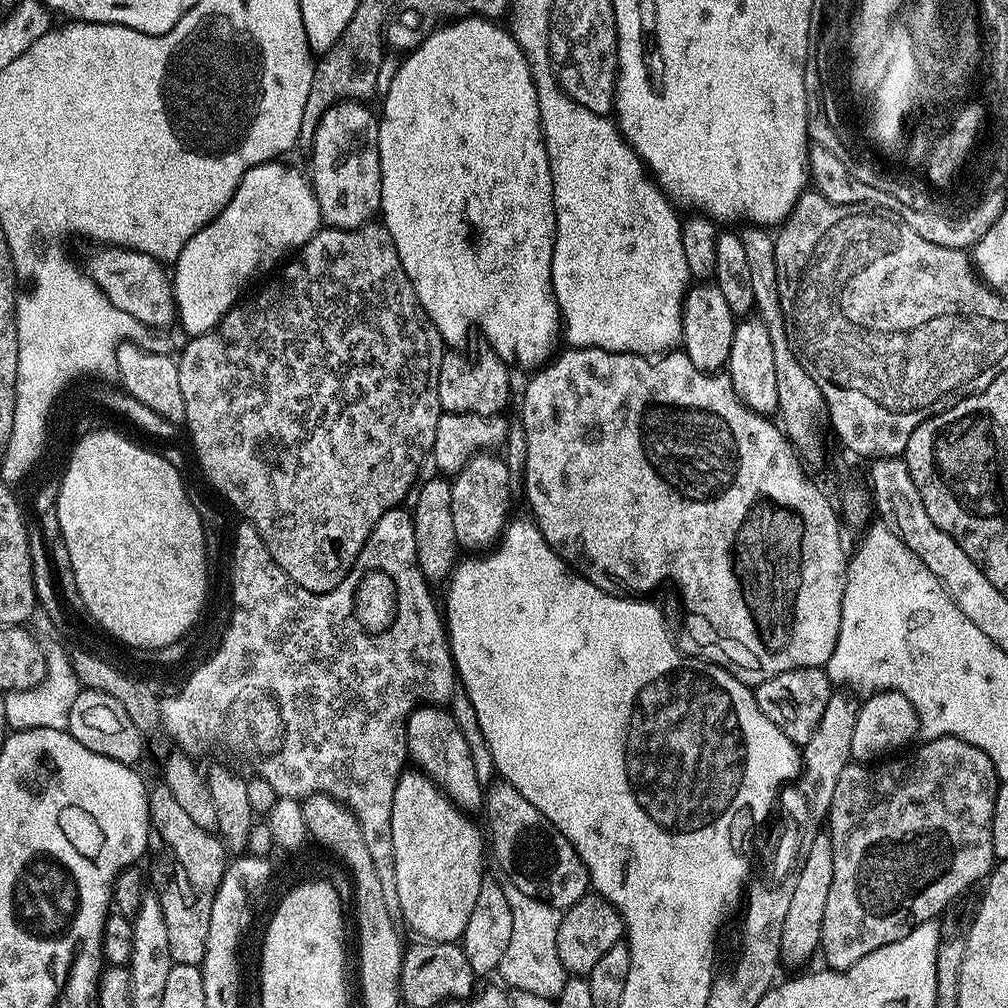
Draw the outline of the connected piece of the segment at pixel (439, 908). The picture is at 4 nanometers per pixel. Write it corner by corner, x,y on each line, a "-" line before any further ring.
405,770
400,773
398,784
394,786
394,802
390,810
390,838
394,846
394,878
398,886
400,916
420,935
417,937
425,941
437,944
451,944
459,941
466,930
466,922
470,922
470,914
474,910
478,890
486,879
486,872
484,872
486,836
481,825
479,828
472,820
475,819
469,813
463,812
423,772

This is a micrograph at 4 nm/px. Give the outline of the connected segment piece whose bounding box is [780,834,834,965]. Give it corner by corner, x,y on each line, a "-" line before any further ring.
819,834
811,843
806,862
802,862
802,874
794,885
794,894
786,913
782,929
780,959
785,965
804,964
817,955
822,934
822,914
826,910
826,898
830,898
830,882
834,882
834,854
832,840
827,834

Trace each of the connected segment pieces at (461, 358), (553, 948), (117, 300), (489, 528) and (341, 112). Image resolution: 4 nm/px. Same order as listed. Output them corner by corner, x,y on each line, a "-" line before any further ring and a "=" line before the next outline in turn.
464,350
445,351
438,370
438,402
445,412
494,416
503,413
512,392
512,380
500,353
483,350
477,356
467,356
=
512,885
503,887
507,905
510,906
513,929
510,932
510,943
502,956
498,969
499,976
507,987
520,988
524,992
542,996
544,999
554,1000
562,992
568,979
568,973
558,958
557,934
561,924
562,914
557,908
542,902
540,899
530,898
=
96,246
88,256
86,274
106,294
108,301
118,310
138,318
153,330
164,330
168,323
176,320
176,303
172,297
170,272
161,261
145,252
135,252
133,248
=
491,451
480,452
466,462
462,471
455,473
451,485
450,510
454,517
457,545
461,549
472,548
468,550
491,549
504,533
504,525
510,519
508,507
514,499
503,459
=
352,98
332,104
322,114
310,141
310,183
323,223
333,228
360,228
380,211
380,121
364,104

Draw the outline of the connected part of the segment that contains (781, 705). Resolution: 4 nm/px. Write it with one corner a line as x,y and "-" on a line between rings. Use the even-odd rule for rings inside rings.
795,668
755,685
754,691
758,710
762,710
762,714
766,714
766,718
770,718
770,722
774,722
774,726
786,734
786,738
802,746
816,729
834,685
824,668

